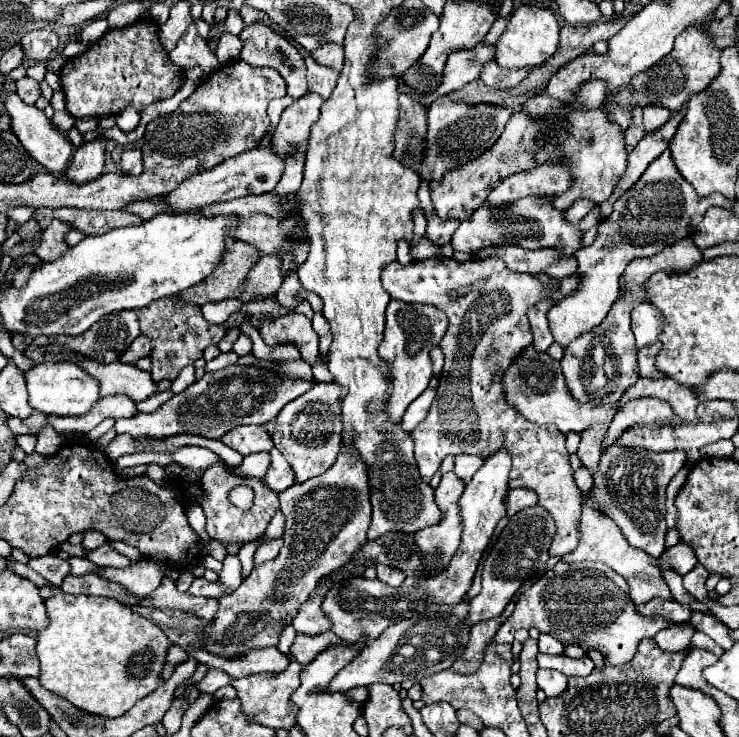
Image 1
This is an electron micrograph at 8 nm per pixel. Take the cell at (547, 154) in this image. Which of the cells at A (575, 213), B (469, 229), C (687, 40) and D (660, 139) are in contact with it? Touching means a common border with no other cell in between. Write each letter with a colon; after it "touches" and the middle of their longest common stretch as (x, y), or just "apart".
A: touches (580, 198)
B: touches (556, 206)
C: touches (611, 121)
D: touches (617, 181)

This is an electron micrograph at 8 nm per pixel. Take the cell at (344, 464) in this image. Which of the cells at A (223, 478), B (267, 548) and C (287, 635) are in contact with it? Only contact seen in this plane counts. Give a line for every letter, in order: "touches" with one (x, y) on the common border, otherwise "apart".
A: touches (278, 501)
B: touches (275, 557)
C: touches (281, 631)

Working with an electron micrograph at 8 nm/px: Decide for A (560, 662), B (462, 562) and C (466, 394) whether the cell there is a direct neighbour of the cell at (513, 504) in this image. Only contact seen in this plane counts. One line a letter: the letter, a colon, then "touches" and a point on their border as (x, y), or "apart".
A: apart
B: touches (505, 502)
C: touches (530, 489)

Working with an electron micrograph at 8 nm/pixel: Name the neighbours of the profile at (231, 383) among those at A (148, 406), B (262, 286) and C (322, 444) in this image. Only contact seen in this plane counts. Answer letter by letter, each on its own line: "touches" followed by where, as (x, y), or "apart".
A: touches (157, 409)
B: apart
C: touches (293, 399)

